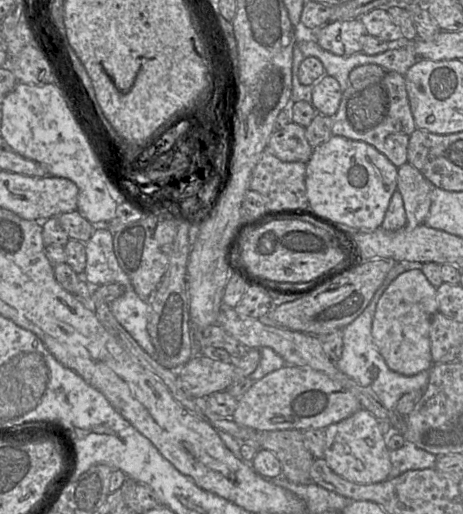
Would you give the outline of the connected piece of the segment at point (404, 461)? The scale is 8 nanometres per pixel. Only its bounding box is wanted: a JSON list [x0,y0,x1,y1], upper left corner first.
[388,442,437,479]

